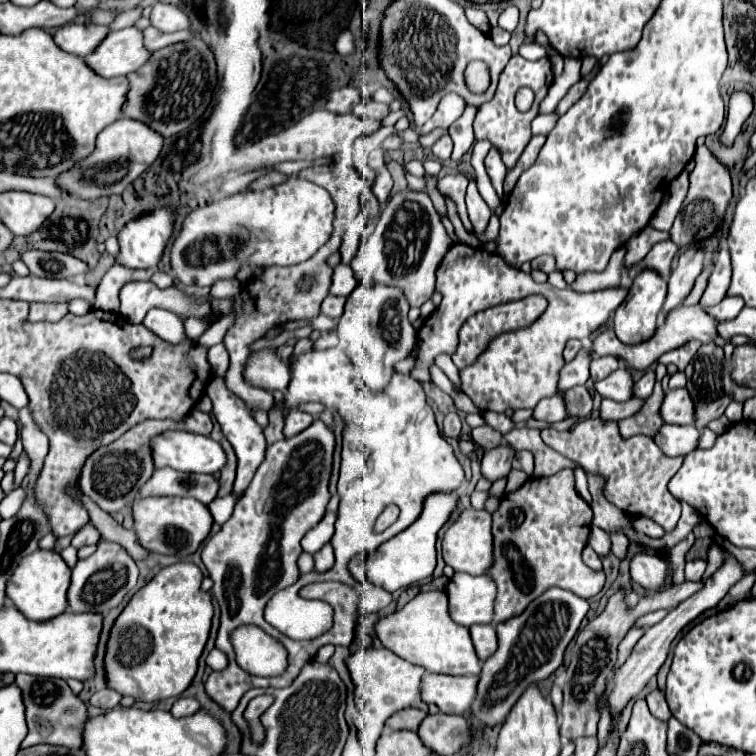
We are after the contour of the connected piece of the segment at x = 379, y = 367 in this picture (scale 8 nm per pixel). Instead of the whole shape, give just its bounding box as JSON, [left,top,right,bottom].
[337,286,417,392]

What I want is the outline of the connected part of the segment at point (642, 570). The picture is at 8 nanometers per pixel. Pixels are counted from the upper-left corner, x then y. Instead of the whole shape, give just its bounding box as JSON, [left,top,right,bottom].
[631,554,669,592]

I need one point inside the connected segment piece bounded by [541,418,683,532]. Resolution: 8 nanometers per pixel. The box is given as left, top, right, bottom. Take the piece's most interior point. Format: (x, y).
(636, 472)

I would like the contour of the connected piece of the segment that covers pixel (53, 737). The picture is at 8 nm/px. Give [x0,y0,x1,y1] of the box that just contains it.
[15,674,89,748]

